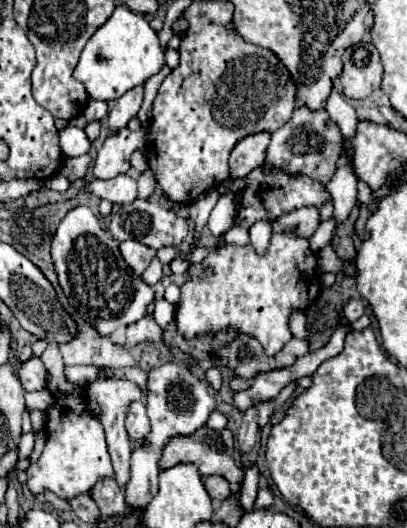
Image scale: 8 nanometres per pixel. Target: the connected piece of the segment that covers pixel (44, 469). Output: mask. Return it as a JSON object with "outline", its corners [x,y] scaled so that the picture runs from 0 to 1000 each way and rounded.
{"outline":[[[182,725],[177,744],[133,748],[133,763],[113,775],[113,847],[93,877],[64,888],[69,922],[84,938],[123,926],[143,941],[172,945],[177,938],[197,938],[197,930],[221,934],[241,907],[280,900],[260,847],[256,809],[246,794],[216,775],[216,756],[206,741],[206,729]]]}

